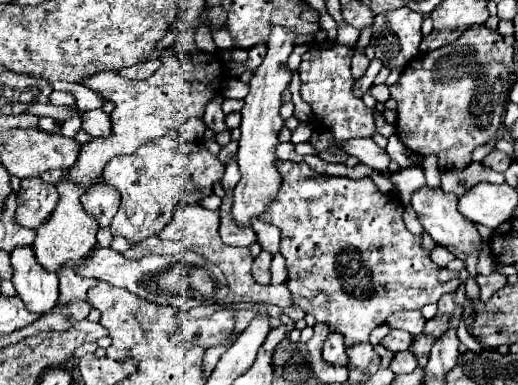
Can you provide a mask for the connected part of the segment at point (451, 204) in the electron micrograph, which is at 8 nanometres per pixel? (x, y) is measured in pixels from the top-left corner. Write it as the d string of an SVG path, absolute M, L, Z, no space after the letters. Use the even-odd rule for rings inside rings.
M421 186L419 190L413 192L411 196L411 206L415 208L417 216L419 216L419 222L421 226L425 228L425 232L429 232L429 236L439 244L439 246L445 246L445 248L457 248L461 252L465 252L467 260L465 260L465 266L467 266L467 272L469 274L477 274L475 270L475 264L477 264L477 258L479 258L479 250L481 250L481 236L475 228L475 224L471 220L467 220L459 210L457 210L457 196L455 194L445 194L441 188L429 188L429 186Z

